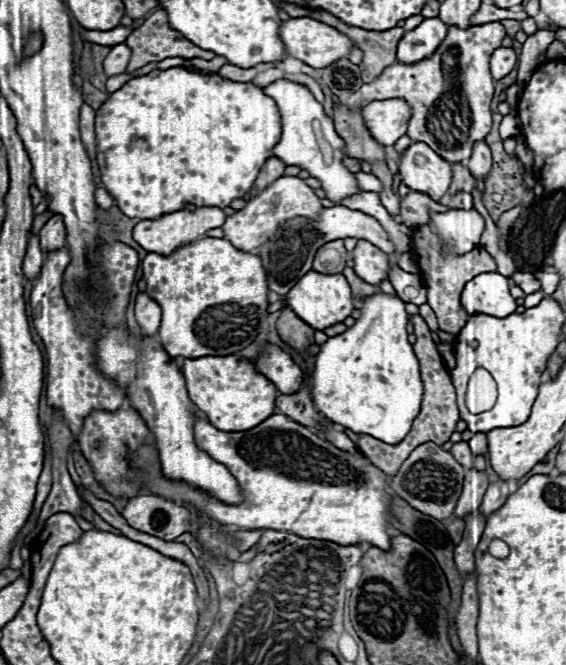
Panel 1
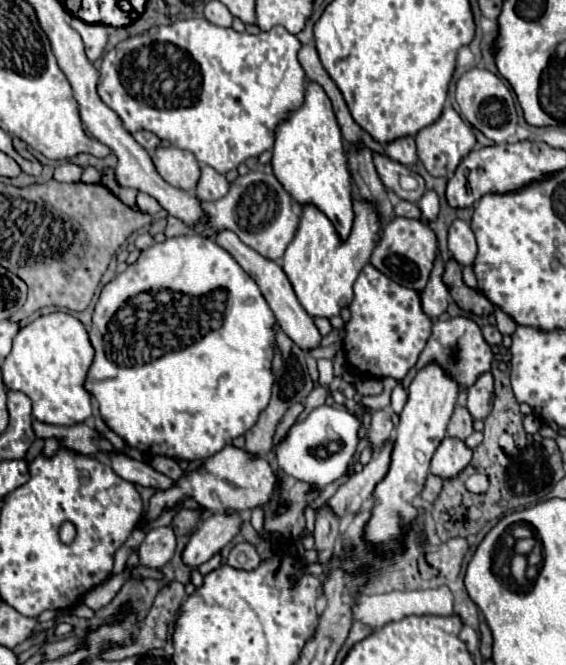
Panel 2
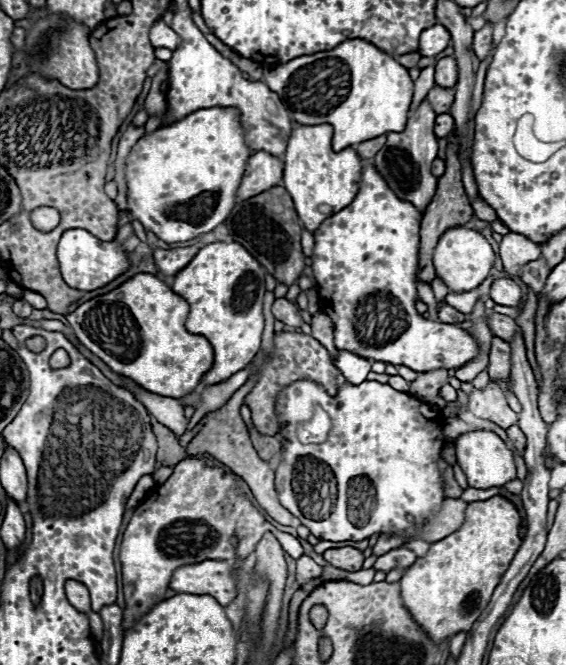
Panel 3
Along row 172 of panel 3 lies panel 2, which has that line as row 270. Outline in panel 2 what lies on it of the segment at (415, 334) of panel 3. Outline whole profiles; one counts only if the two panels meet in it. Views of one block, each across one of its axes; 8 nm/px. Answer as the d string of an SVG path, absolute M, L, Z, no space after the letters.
M366 264L354 282L354 300L348 308L350 320L344 324L346 336L342 350L350 366L360 374L368 374L378 380L386 376L402 380L416 364L432 334L432 318L424 314L420 294L390 280L372 264Z

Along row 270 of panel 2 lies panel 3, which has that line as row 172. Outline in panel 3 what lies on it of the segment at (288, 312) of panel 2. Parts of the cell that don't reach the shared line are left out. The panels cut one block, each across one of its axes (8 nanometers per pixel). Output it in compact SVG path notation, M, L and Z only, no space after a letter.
M264 150L254 152L246 164L238 196L240 198L258 196L258 192L266 192L274 186L280 186L282 176L284 176L284 162L278 156L272 156Z

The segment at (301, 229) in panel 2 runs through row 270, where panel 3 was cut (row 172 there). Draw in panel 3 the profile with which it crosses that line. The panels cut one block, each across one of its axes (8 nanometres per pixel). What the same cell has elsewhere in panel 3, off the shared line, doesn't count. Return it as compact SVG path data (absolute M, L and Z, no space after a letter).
M294 124L284 164L284 188L292 196L296 212L310 232L316 232L316 228L326 218L346 208L346 204L350 204L350 200L354 200L354 196L358 194L358 180L362 170L360 156L352 148L340 152L332 150L330 124Z

